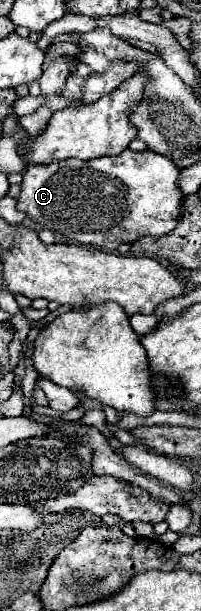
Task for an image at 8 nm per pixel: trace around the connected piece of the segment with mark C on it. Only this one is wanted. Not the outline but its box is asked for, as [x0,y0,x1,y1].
[18,148,184,252]

